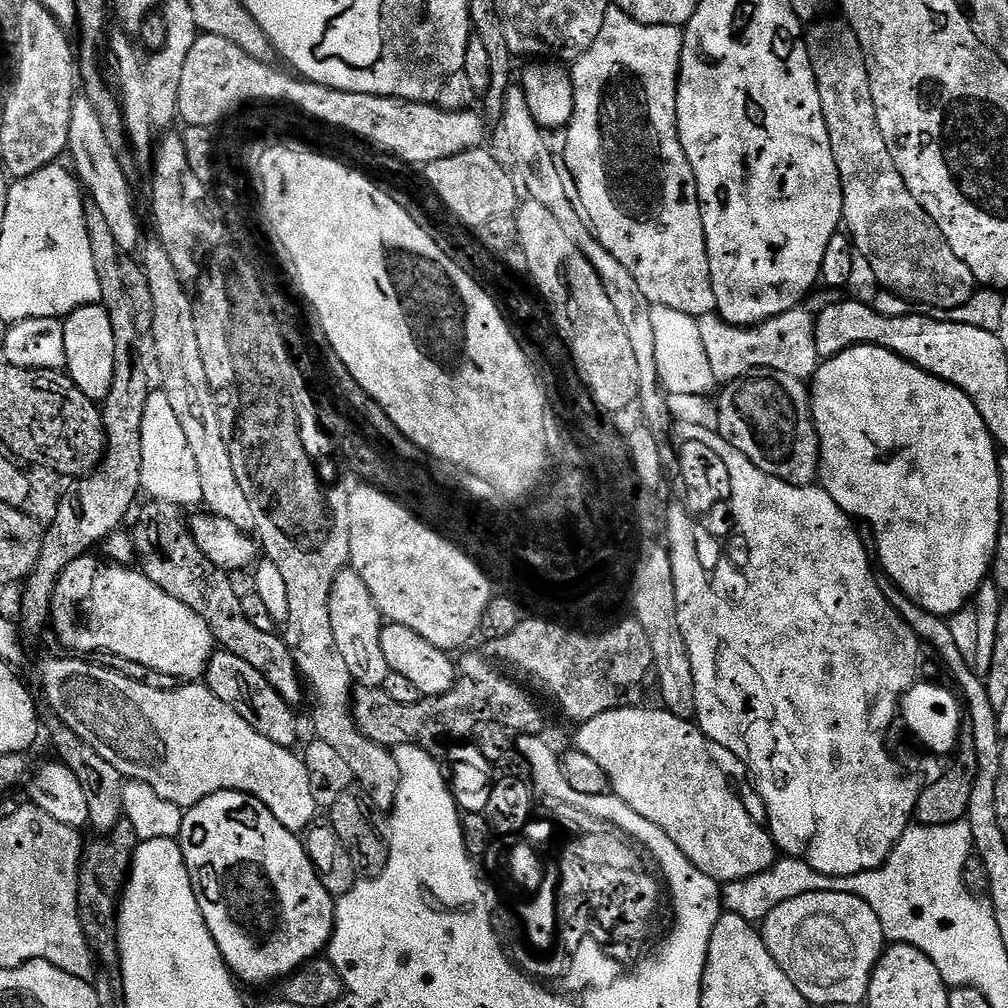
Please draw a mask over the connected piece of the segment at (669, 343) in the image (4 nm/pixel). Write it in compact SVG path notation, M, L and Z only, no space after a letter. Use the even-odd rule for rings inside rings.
M654 304L650 310L650 330L654 330L656 373L665 393L711 397L718 385L714 370L710 370L710 358L706 358L706 350L702 347L697 317L682 314L682 310L670 310L670 306Z

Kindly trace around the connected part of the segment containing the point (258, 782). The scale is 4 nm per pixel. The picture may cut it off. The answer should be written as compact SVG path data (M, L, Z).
M52 656L40 664L40 684L44 687L44 696L48 699L49 706L52 707L51 715L66 726L70 726L70 730L74 730L74 734L78 734L78 738L82 738L90 747L98 750L98 754L102 754L102 758L106 758L106 762L110 762L110 766L114 766L114 770L118 770L125 778L146 782L146 786L151 786L157 794L162 794L162 798L166 798L166 802L174 802L179 808L185 810L193 808L195 804L202 802L202 798L206 798L210 794L245 792L258 798L258 802L262 802L266 806L266 810L270 810L270 814L274 814L274 818L278 818L278 822L282 822L282 826L286 826L286 830L300 834L313 827L315 820L312 819L318 815L318 809L314 802L314 794L310 791L310 774L306 770L303 759L293 749L278 746L274 742L270 742L270 738L262 738L262 734L258 734L258 730L254 730L254 726L250 726L250 722L246 722L246 718L239 716L234 710L230 710L230 706L226 706L226 702L218 699L203 683L188 682L183 686L172 686L176 688L168 689L151 688L150 685L144 684L143 679L131 680L118 674L110 666L104 665L103 668L100 664L87 664L84 661L87 659L84 658L64 656Z

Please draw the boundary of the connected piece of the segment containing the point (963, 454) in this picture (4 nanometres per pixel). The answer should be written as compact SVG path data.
M855 344L845 352L827 357L811 378L810 395L812 421L816 423L816 433L820 439L819 483L828 491L830 498L842 506L845 514L857 521L865 520L872 527L876 535L874 552L880 555L883 575L894 581L896 587L901 588L911 600L918 602L918 606L930 610L930 614L935 616L947 618L969 607L976 591L989 579L992 557L996 554L996 543L1000 537L1000 456L986 422L982 422L982 414L978 414L978 406L974 406L972 399L958 386L947 384L898 354L873 344Z

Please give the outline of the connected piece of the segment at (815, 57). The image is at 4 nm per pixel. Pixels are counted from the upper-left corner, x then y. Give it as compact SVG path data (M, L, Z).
M820 18L805 31L804 41L810 54L810 66L818 82L818 94L822 98L822 114L826 118L826 130L830 134L830 146L834 150L834 162L842 182L844 195L844 219L847 235L855 251L861 252L874 266L874 278L878 278L881 289L895 292L913 302L929 304L932 308L953 310L960 308L977 291L976 276L962 258L950 250L950 242L938 230L934 218L922 210L922 206L910 194L890 150L886 150L886 138L878 130L878 118L874 110L874 98L870 94L870 78L866 70L866 58L854 30L843 19Z

